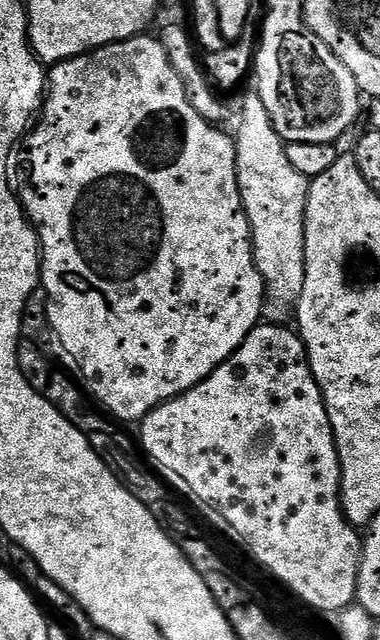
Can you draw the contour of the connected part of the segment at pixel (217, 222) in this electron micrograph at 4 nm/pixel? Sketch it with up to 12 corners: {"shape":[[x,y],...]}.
{"shape":[[152,34],[46,72],[18,195],[120,420],[261,323],[236,141]]}

